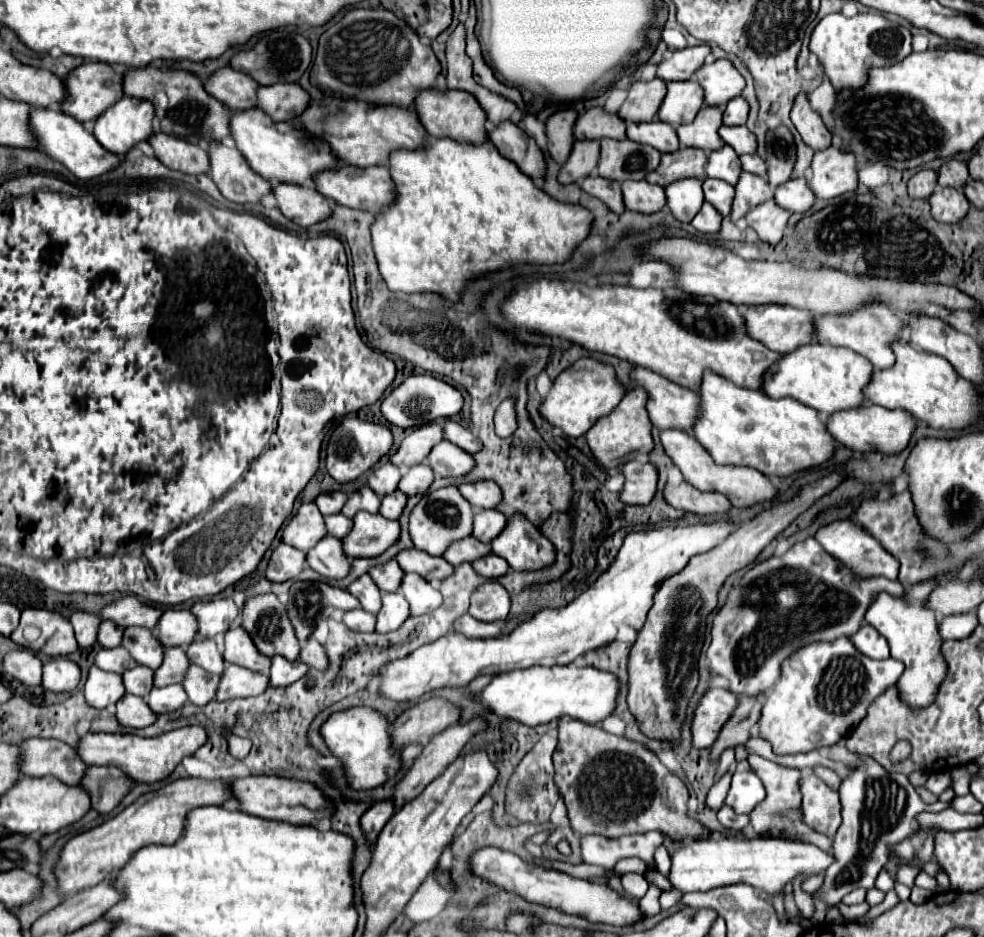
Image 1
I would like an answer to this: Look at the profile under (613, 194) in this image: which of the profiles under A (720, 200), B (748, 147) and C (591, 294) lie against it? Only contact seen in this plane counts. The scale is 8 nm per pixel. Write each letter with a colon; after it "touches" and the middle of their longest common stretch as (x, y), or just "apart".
A: apart
B: apart
C: apart

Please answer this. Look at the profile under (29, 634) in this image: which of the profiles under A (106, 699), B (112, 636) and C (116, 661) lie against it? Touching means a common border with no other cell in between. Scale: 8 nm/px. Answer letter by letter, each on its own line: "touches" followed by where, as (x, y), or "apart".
A: apart
B: apart
C: apart

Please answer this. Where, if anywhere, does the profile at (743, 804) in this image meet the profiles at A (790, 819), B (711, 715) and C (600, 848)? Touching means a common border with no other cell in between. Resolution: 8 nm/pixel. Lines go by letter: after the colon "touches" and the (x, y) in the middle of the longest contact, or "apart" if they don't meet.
A: touches (761, 781)
B: apart
C: apart

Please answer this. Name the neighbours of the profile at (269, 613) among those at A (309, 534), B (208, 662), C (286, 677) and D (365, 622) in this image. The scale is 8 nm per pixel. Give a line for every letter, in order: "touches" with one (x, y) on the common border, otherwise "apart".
A: apart
B: apart
C: touches (284, 657)
D: apart

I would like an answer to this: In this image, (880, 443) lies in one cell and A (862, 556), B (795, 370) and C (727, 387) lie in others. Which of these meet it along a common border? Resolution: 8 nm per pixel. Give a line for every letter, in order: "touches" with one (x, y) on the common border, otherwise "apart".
A: apart
B: touches (844, 409)
C: touches (828, 430)

